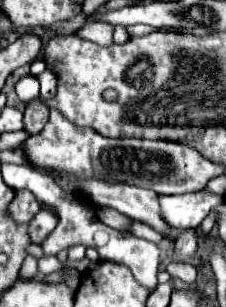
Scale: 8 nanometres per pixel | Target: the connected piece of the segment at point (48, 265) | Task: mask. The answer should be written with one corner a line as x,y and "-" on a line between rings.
50,256
50,258
40,258
38,260
38,270
40,270
40,274
52,274
52,272
56,272
56,270
60,270
64,264
58,260
58,258
54,258
54,256

